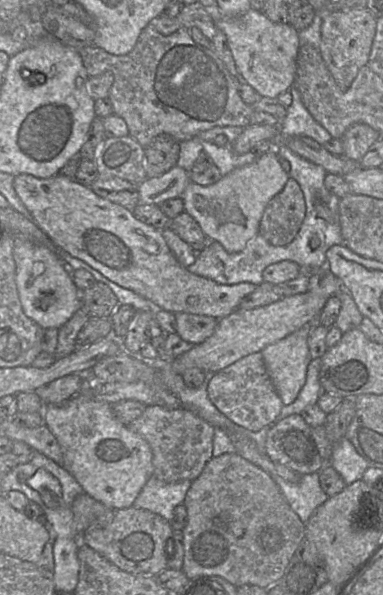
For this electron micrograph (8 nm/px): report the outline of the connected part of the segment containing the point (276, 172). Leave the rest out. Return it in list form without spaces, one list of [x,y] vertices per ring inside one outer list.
[[[275,149],[259,156],[251,164],[232,170],[215,184],[202,186],[190,181],[180,197],[185,212],[199,224],[209,241],[219,242],[233,254],[242,251],[259,233],[267,204],[283,190],[289,178]]]

